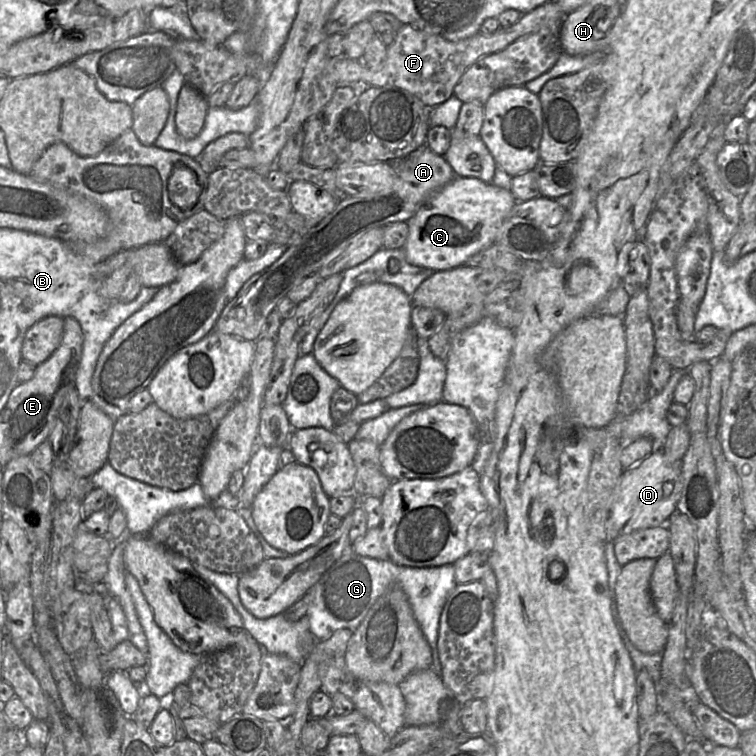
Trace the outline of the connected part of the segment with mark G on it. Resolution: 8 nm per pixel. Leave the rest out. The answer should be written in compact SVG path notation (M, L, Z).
M352 550L346 551L340 559L334 562L322 574L320 579L307 592L311 596L311 603L306 614L310 632L317 641L327 640L335 631L343 628L351 629L354 633L373 604L394 585L399 586L405 592L415 619L430 645L432 651L432 669L441 676L441 664L437 650L439 622L449 593L457 585L454 564L446 564L438 567L399 566L390 560L364 557L354 553Z

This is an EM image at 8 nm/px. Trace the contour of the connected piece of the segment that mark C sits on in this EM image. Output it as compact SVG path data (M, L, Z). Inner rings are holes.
M456 176L408 220L409 234L403 246L407 261L433 271L463 266L472 255L496 241L503 222L516 203L511 190L478 178Z

